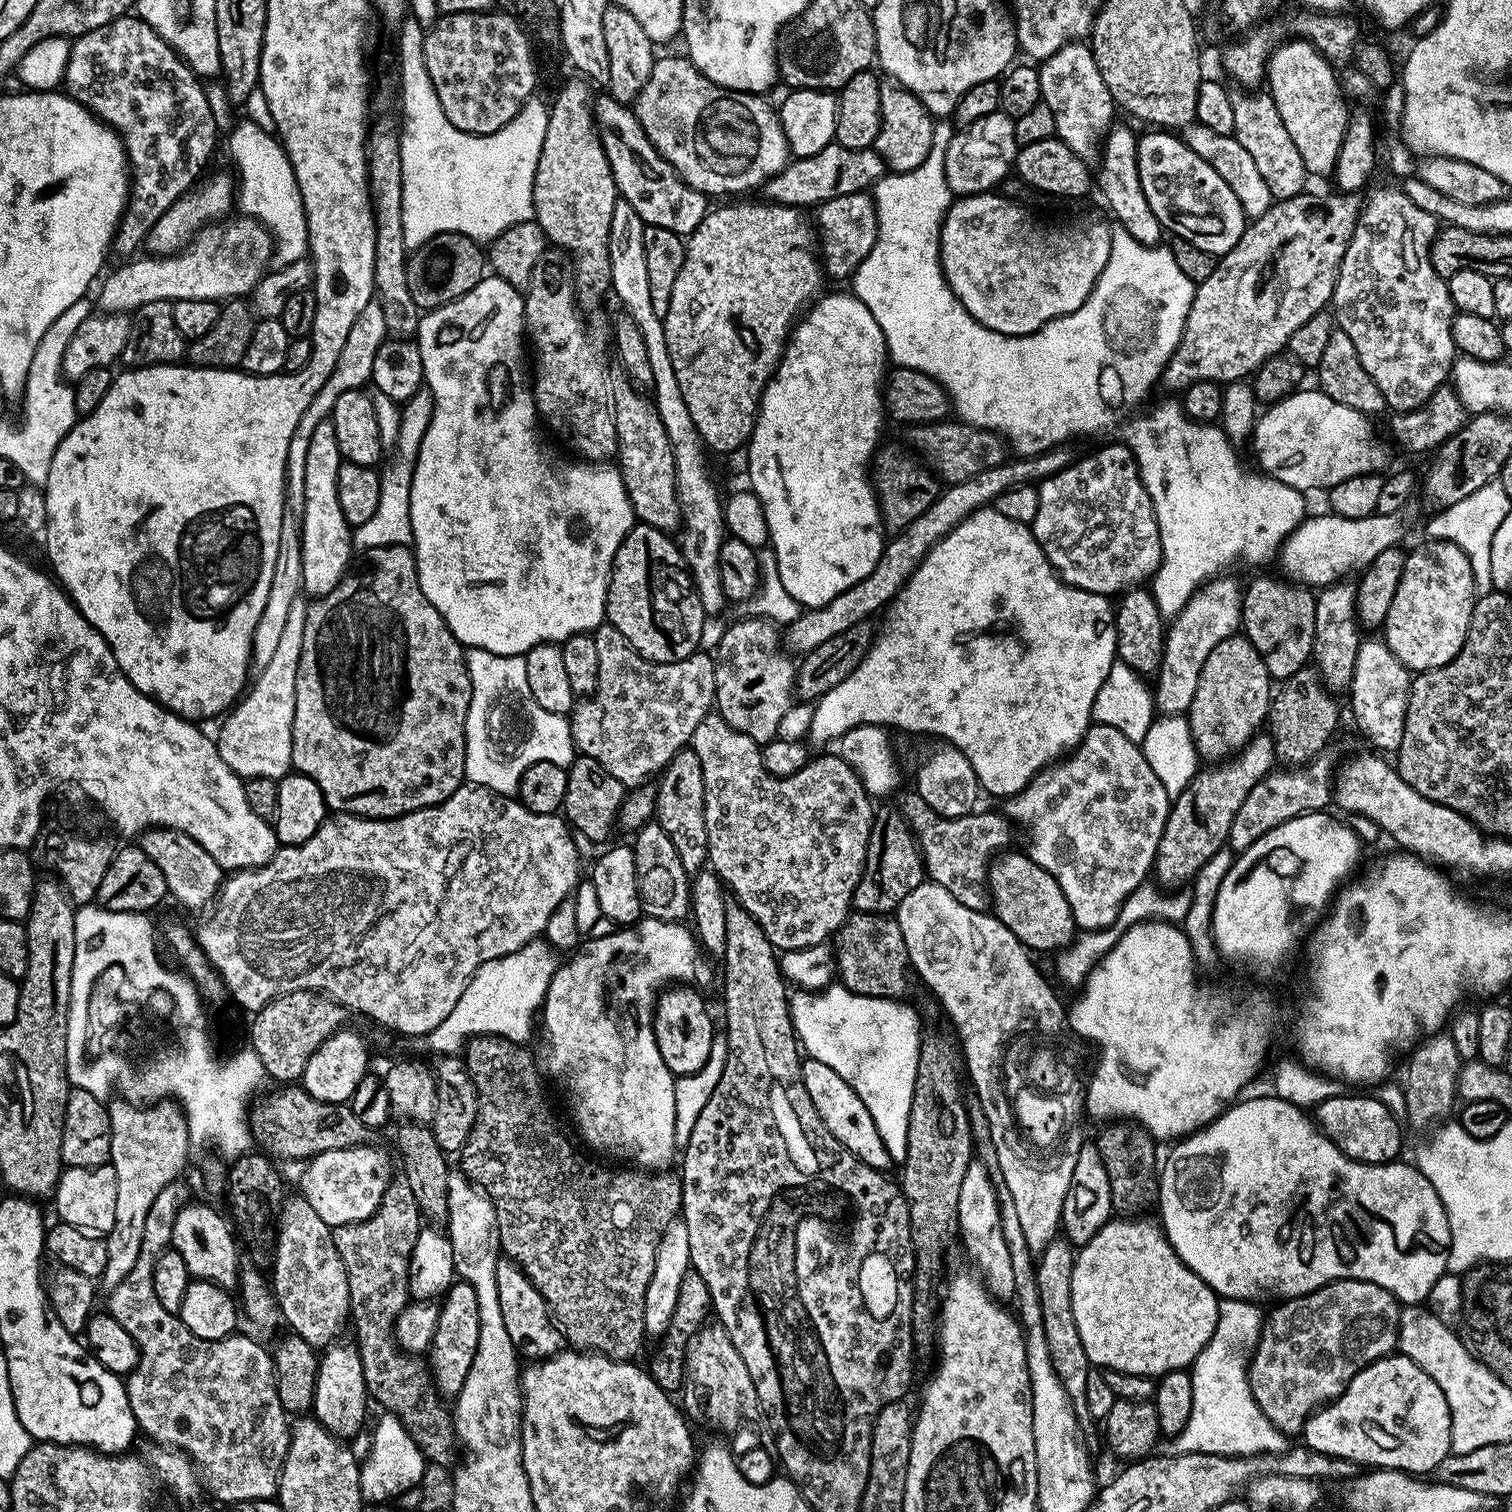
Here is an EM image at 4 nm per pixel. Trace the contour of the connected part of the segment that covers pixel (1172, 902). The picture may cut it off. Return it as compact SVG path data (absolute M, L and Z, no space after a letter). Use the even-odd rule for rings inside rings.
M1145 882L1135 888L1126 898L1126 902L1119 908L1118 914L1115 916L1114 922L1106 927L1100 928L1099 931L1079 933L1077 937L1065 949L1061 949L1055 955L1054 966L1057 978L1066 986L1079 989L1088 973L1099 964L1100 960L1108 953L1114 945L1117 944L1118 938L1126 932L1126 930L1136 924L1140 924L1144 920L1164 920L1168 923L1180 924L1191 908L1191 889L1182 888L1178 891L1165 894L1161 889L1152 882Z

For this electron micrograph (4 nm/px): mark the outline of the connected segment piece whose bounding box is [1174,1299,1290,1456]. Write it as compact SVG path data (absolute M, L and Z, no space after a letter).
M1220 1300L1220 1309L1218 1310L1218 1326L1214 1330L1214 1334L1210 1338L1210 1342L1196 1356L1196 1361L1190 1365L1192 1374L1192 1385L1194 1386L1194 1394L1192 1395L1192 1409L1190 1410L1190 1422L1186 1422L1183 1430L1174 1437L1176 1444L1175 1451L1181 1452L1205 1452L1206 1454L1214 1454L1215 1456L1279 1456L1281 1452L1287 1452L1290 1447L1289 1437L1272 1425L1270 1418L1266 1418L1266 1414L1262 1414L1262 1410L1258 1406L1258 1402L1254 1398L1254 1394L1248 1385L1248 1365L1249 1357L1256 1350L1256 1343L1260 1340L1260 1329L1264 1326L1265 1317L1260 1316L1260 1312L1255 1303L1251 1300Z

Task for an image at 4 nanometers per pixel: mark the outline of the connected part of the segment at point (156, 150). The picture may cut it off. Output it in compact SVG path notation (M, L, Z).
M135 14L120 16L98 30L75 37L71 46L62 81L67 95L108 127L115 128L124 141L124 152L130 165L130 195L110 252L113 257L132 258L147 241L154 222L158 222L164 211L197 183L196 175L203 170L216 144L216 116L196 73L146 21Z

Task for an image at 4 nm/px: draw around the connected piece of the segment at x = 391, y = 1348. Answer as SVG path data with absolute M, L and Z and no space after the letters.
M396 1178L385 1190L385 1196L372 1216L364 1221L333 1227L332 1240L346 1268L346 1277L349 1278L350 1328L352 1326L356 1331L354 1343L362 1358L362 1374L368 1387L369 1397L375 1403L377 1400L384 1407L385 1413L399 1418L401 1426L408 1431L410 1438L417 1444L418 1450L424 1455L429 1465L448 1463L451 1465L458 1456L458 1441L454 1435L453 1417L449 1409L448 1412L444 1409L445 1401L430 1383L427 1363L409 1354L394 1339L396 1320L401 1310L408 1307L410 1303L408 1267L410 1266L410 1254L414 1250L414 1242L418 1238L421 1227L420 1207L410 1190L410 1182L406 1182L403 1178Z

